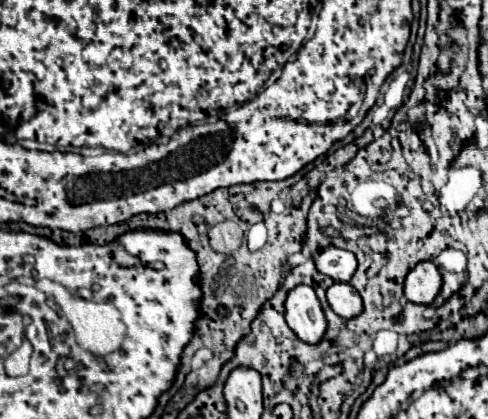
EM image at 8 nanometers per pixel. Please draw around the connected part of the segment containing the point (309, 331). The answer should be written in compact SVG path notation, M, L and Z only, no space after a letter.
M296 286L286 298L286 322L306 344L320 344L326 332L326 316L310 286Z

